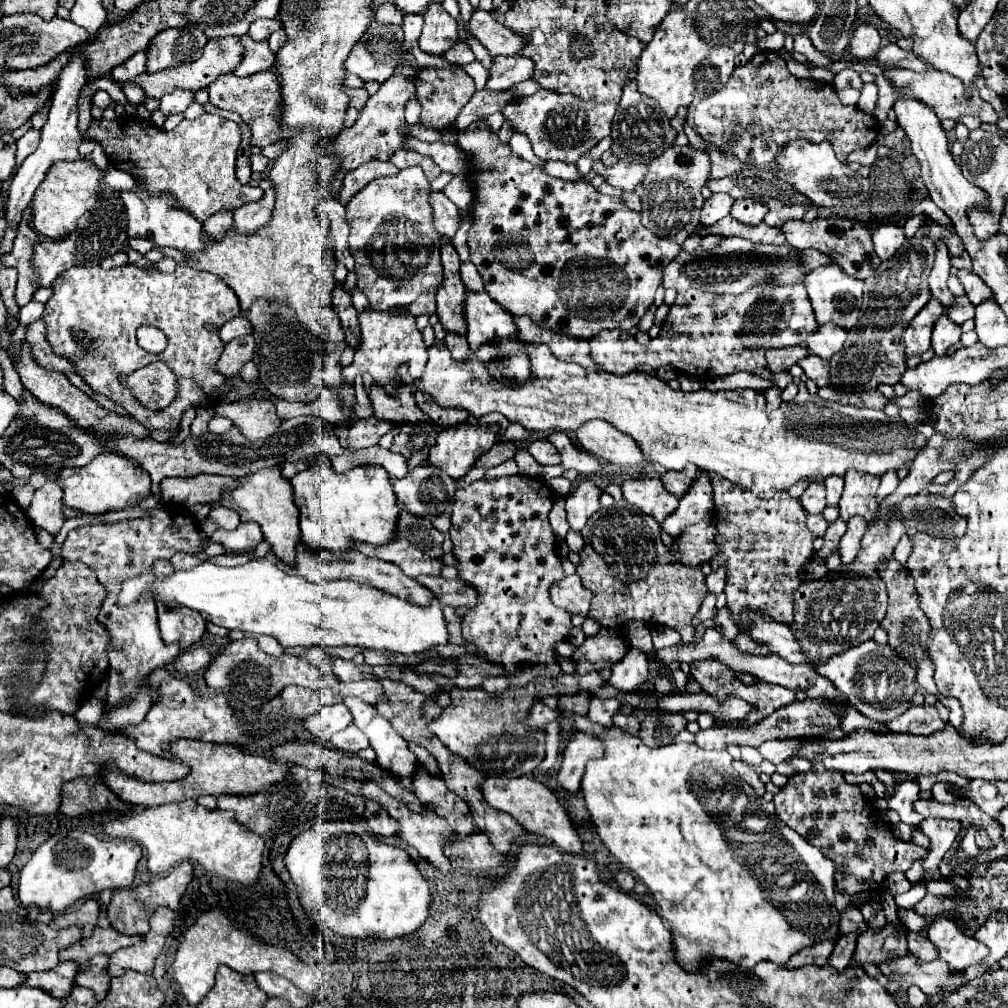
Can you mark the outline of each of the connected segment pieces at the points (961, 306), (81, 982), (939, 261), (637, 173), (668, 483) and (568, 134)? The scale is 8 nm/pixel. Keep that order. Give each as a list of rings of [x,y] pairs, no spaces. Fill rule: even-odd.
[[[958,300],[958,302],[954,302],[948,312],[950,312],[948,316],[950,316],[956,324],[962,324],[962,322],[974,318],[974,306],[972,306],[968,300],[964,300],[964,302]]]
[[[94,956],[92,958],[92,966],[84,972],[78,974],[76,978],[76,984],[78,986],[84,986],[84,988],[90,988],[96,992],[96,1000],[102,1002],[108,994],[108,988],[110,988],[110,974],[104,972],[104,966],[108,966],[108,956]]]
[[[936,238],[934,246],[936,246],[936,258],[934,258],[932,272],[928,276],[928,286],[930,286],[932,296],[938,298],[944,304],[944,308],[948,308],[954,300],[954,294],[946,286],[946,280],[950,276],[950,254],[942,238]]]
[[[600,160],[594,164],[594,170],[598,174],[602,174],[606,178],[608,184],[612,186],[618,186],[622,188],[624,192],[634,192],[638,184],[642,184],[646,172],[648,172],[648,166],[642,164],[642,162],[626,162],[626,160],[620,160],[616,166],[612,168],[606,168]]]
[[[684,468],[682,472],[668,470],[666,474],[660,476],[662,484],[666,486],[666,490],[670,490],[672,494],[676,494],[678,498],[682,494],[682,490],[686,490],[686,486],[690,486],[690,478],[694,478],[694,470],[690,470],[690,468]]]
[[[540,90],[526,98],[514,98],[506,104],[502,114],[512,120],[514,132],[528,134],[534,154],[542,160],[568,160],[576,162],[582,154],[594,148],[602,138],[610,134],[612,118],[616,112],[614,102],[596,104],[580,100],[574,94],[556,94],[550,90]]]

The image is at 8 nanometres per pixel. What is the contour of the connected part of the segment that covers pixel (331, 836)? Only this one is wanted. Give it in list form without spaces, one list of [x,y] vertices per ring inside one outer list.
[[[318,822],[310,830],[298,834],[286,852],[284,864],[300,892],[300,902],[304,910],[318,920],[324,928],[332,930],[338,936],[350,938],[402,938],[418,930],[428,918],[428,908],[432,902],[430,886],[418,872],[414,860],[406,850],[398,846],[390,846],[368,832],[340,832],[336,828],[338,822]]]

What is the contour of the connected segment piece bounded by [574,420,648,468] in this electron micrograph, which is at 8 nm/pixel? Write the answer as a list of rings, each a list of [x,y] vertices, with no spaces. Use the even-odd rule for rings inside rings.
[[[588,420],[574,432],[574,436],[586,452],[610,464],[636,468],[648,464],[648,458],[642,458],[642,450],[634,446],[634,440],[606,420]]]

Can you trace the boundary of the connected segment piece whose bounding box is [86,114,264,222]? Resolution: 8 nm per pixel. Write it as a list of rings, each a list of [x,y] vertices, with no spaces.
[[[202,114],[196,120],[182,120],[172,132],[156,128],[138,116],[120,116],[114,122],[92,120],[86,136],[98,142],[118,170],[140,176],[150,194],[170,192],[178,206],[188,210],[198,222],[208,220],[222,208],[240,208],[262,198],[264,190],[242,186],[236,180],[236,150],[240,146],[240,126],[232,120]]]

